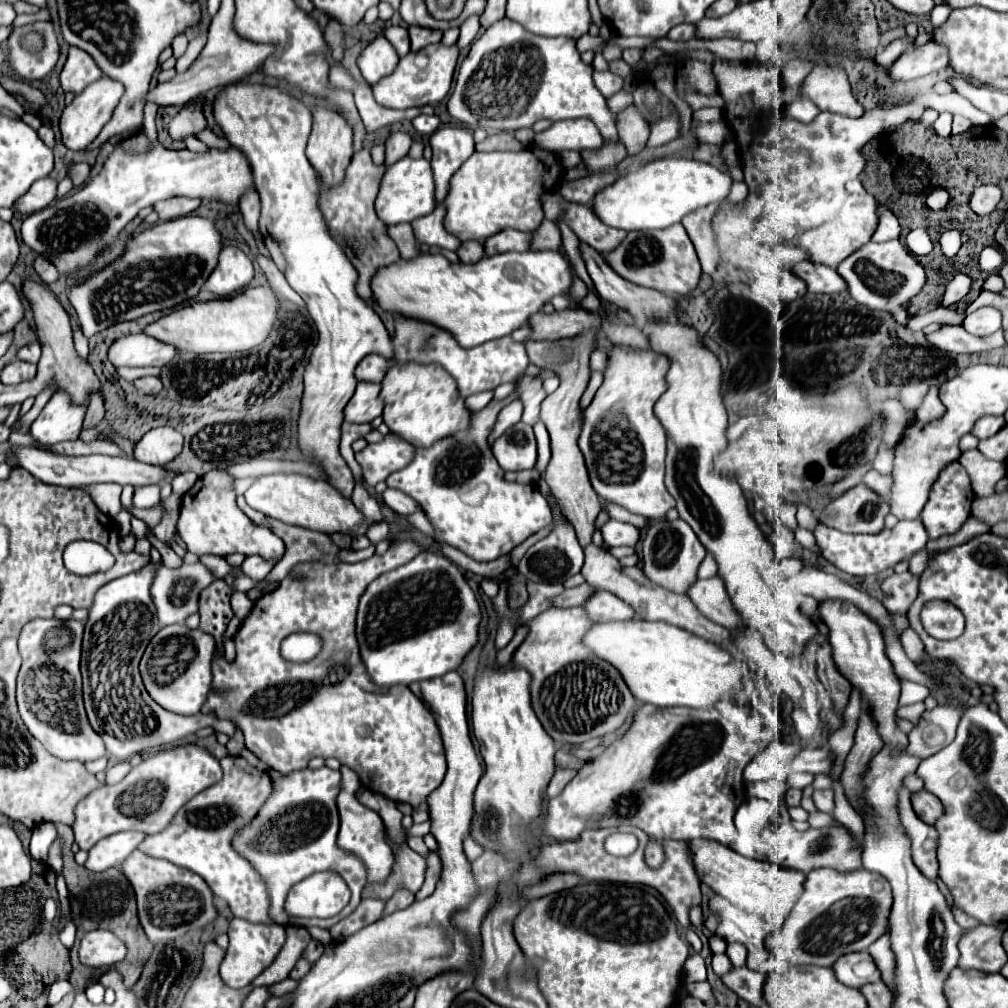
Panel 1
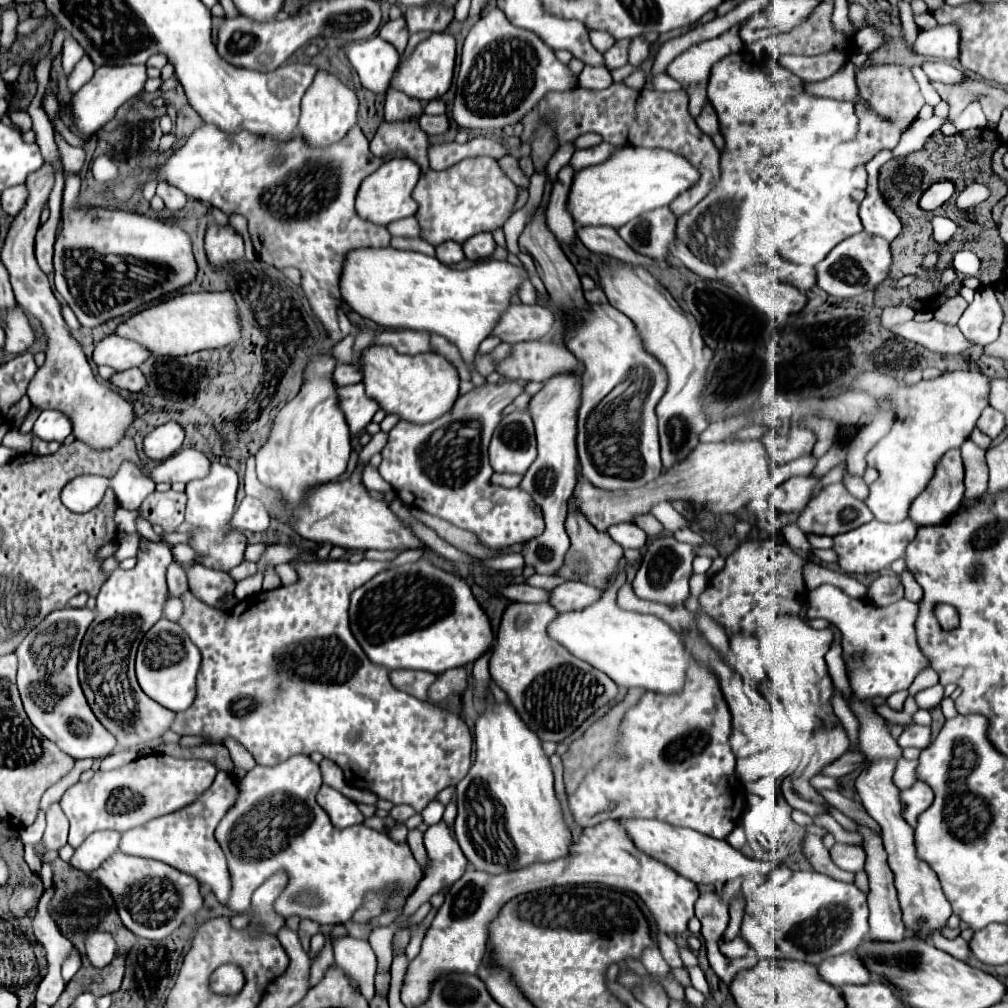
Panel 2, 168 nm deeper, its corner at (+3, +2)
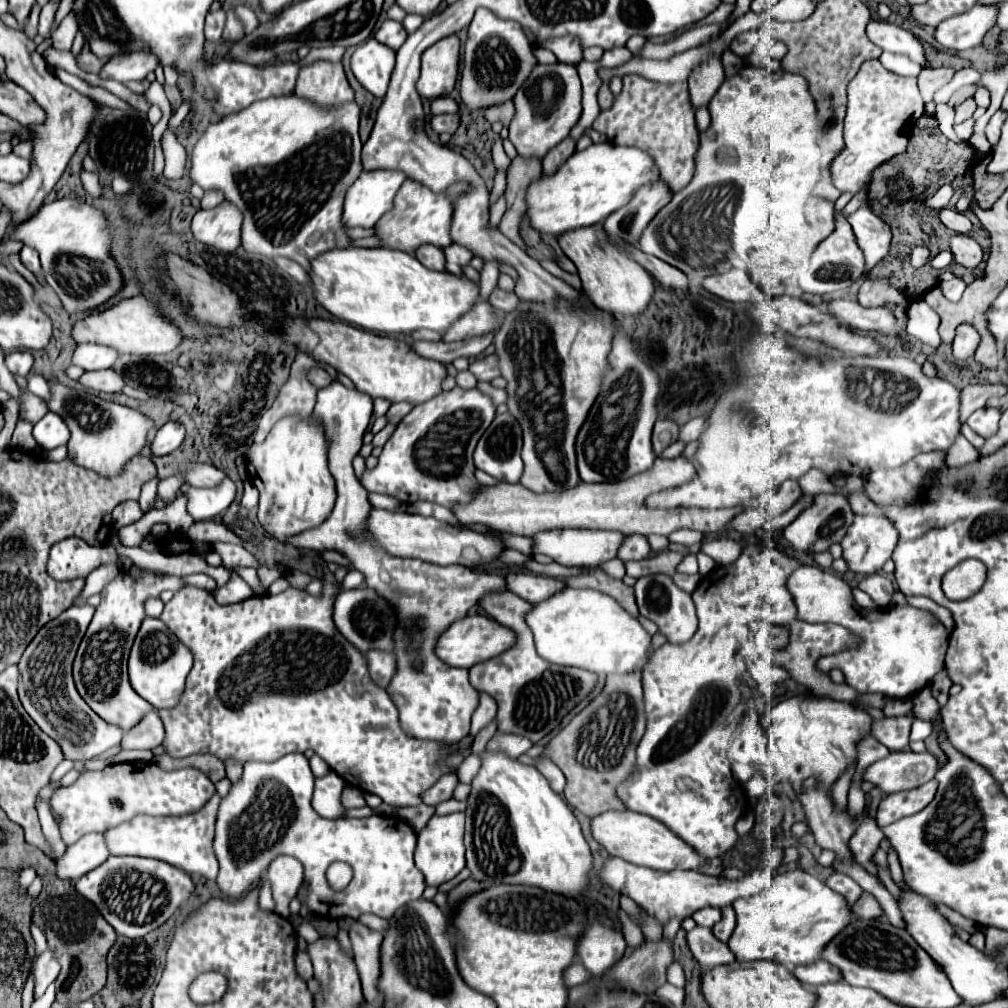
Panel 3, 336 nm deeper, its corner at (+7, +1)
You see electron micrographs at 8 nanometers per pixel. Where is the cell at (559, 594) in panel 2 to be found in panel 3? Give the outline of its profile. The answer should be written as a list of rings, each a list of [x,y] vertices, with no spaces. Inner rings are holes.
[[[510,574],[506,576],[506,582],[510,586],[508,588],[510,592],[518,594],[520,598],[532,604],[552,598],[566,586],[562,580],[556,580],[550,576],[534,576],[534,574]]]

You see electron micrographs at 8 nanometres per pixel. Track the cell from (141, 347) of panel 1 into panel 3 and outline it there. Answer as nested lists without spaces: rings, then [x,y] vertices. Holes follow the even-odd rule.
[[[80,344],[74,350],[74,364],[84,370],[106,370],[112,368],[120,358],[116,350],[110,350],[102,344]]]

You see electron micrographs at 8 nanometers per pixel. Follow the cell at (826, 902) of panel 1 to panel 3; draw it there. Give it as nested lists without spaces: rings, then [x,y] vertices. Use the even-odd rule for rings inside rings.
[[[804,870],[776,874],[768,888],[756,896],[738,898],[732,906],[738,922],[728,946],[740,962],[776,960],[784,966],[816,962],[822,958],[822,946],[854,920],[846,898]]]

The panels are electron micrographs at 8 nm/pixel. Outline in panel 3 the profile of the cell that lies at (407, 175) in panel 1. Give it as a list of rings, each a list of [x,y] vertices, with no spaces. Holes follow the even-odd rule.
[[[398,170],[362,172],[346,192],[342,222],[350,228],[374,228],[394,208],[394,196],[404,180],[406,174]]]

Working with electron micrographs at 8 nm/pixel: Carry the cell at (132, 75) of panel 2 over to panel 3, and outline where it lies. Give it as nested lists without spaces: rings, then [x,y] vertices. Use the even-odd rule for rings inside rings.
[[[132,52],[110,58],[104,68],[100,70],[102,80],[116,80],[116,82],[132,82],[144,80],[154,68],[158,66],[158,58],[150,52]]]

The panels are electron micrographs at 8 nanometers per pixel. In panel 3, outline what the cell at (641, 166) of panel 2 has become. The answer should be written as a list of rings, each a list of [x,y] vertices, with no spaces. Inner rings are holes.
[[[610,142],[592,144],[582,152],[574,152],[554,176],[542,176],[528,188],[528,218],[538,232],[560,236],[582,226],[604,222],[614,210],[626,206],[642,186],[658,180],[658,166],[644,150],[614,146]]]

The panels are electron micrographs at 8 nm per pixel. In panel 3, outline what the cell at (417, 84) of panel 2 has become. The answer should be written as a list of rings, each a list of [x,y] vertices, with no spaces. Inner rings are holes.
[[[446,36],[422,54],[422,74],[416,82],[416,90],[422,98],[440,98],[454,90],[458,52],[460,40],[456,36]]]

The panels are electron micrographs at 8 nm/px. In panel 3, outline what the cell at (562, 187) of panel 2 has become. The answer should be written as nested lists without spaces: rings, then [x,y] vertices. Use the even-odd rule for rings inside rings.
[[[564,138],[554,150],[550,150],[546,154],[546,158],[542,160],[542,174],[544,176],[556,174],[556,170],[574,154],[574,146],[576,146],[576,142],[572,138]]]

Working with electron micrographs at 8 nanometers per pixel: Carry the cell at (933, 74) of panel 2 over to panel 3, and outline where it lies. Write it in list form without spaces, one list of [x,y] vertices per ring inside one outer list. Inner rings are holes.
[[[870,20],[866,34],[868,34],[870,42],[878,44],[882,50],[888,50],[888,52],[894,52],[894,54],[904,54],[912,62],[920,64],[922,68],[928,66],[924,46],[908,30],[904,30],[896,24],[890,24],[886,20]]]

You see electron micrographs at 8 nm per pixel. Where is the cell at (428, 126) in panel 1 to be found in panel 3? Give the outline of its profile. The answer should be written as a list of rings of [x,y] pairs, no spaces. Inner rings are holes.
[[[440,114],[440,116],[432,116],[430,128],[438,134],[442,134],[442,132],[454,134],[454,130],[458,128],[458,122],[460,122],[458,114]]]

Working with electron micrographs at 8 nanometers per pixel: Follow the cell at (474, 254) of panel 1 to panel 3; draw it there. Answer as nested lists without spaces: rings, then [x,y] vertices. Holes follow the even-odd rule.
[[[424,244],[416,250],[416,258],[430,270],[444,270],[446,266],[446,258],[442,248],[434,246],[434,244]]]

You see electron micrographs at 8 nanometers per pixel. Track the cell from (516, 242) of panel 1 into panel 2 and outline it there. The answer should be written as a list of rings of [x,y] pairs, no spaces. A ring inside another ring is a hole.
[[[478,233],[470,239],[466,239],[466,243],[462,243],[462,251],[464,251],[466,259],[470,259],[470,261],[490,257],[494,247],[496,247],[496,243],[490,233]]]

